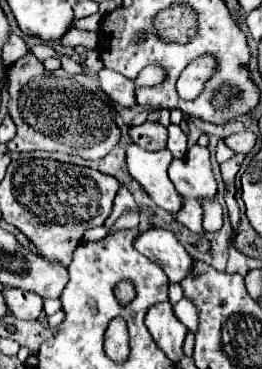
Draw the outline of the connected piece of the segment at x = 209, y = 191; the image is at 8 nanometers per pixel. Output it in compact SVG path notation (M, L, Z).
M192 146L182 160L172 160L170 180L182 196L182 210L176 212L176 220L192 232L204 232L202 228L202 202L214 200L218 188L212 174L210 152L202 146Z

